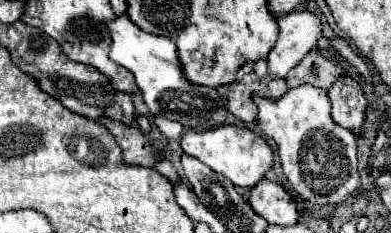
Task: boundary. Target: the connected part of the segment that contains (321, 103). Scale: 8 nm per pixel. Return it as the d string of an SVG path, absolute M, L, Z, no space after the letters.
M305 84L289 88L279 100L253 94L253 102L259 110L257 124L263 136L277 144L283 174L297 194L317 206L325 206L341 204L361 188L357 140L331 118L327 90Z

